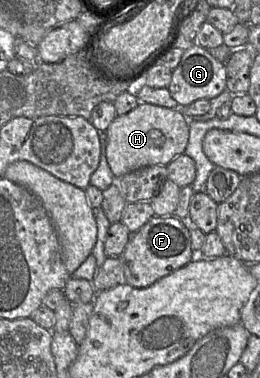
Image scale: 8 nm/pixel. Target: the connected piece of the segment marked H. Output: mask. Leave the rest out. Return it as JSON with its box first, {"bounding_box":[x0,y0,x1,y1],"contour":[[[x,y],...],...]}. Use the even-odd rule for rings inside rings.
{"bounding_box":[106,102,189,178],"contour":[[[140,102],[139,105],[131,110],[129,113],[124,115],[117,115],[114,120],[111,122],[109,127],[106,130],[107,138],[106,138],[106,158],[109,164],[109,167],[112,171],[112,174],[115,178],[121,177],[129,172],[138,170],[140,168],[153,166],[153,165],[162,165],[167,166],[175,157],[184,154],[185,149],[188,144],[189,140],[189,119],[183,114],[182,110],[180,109],[169,109],[157,105],[152,105],[144,102]]]}

